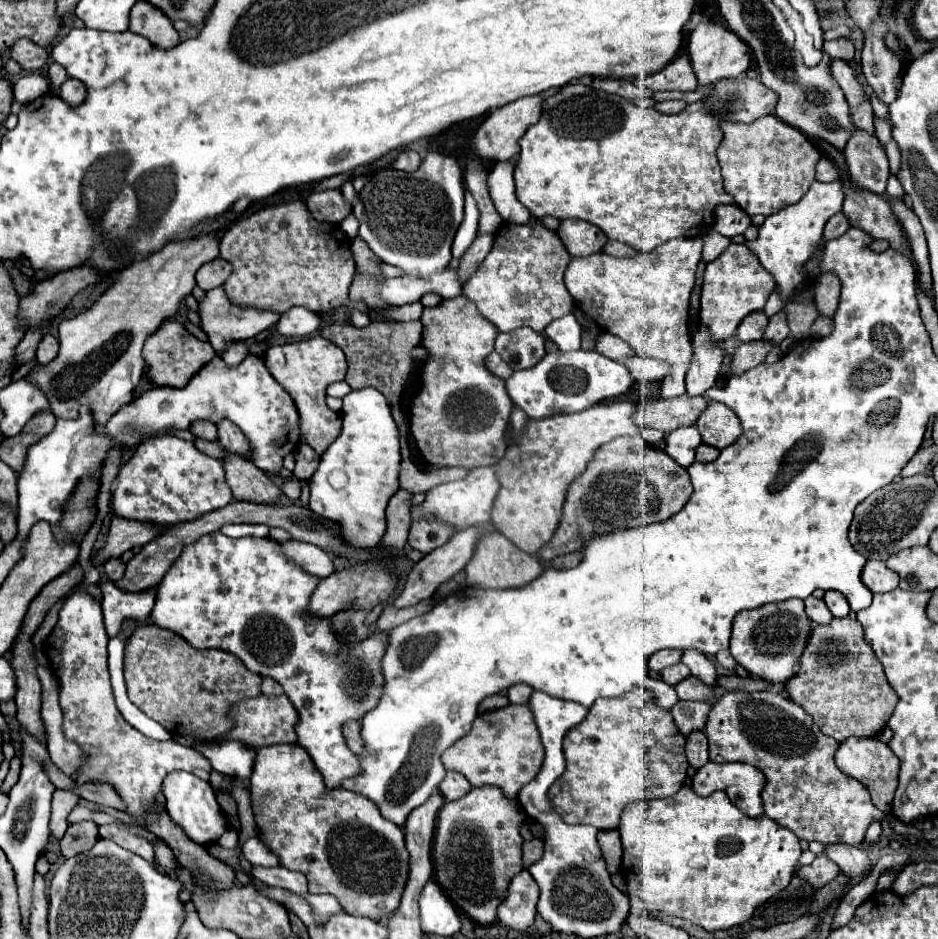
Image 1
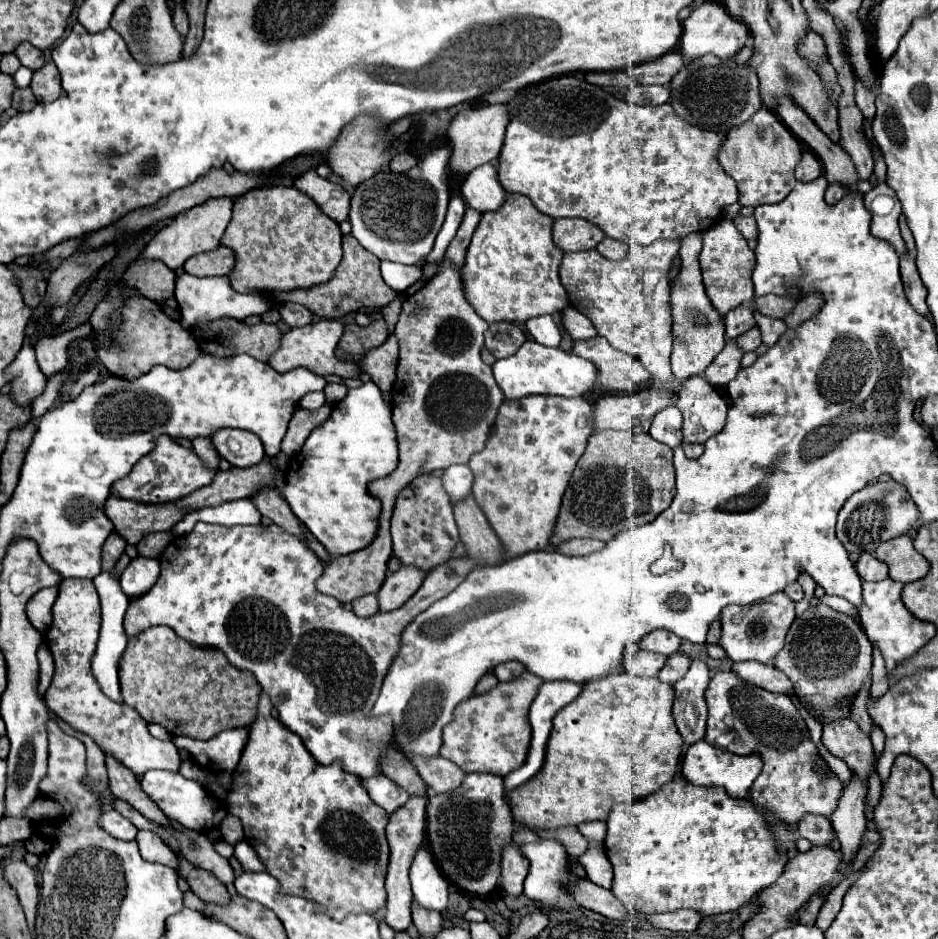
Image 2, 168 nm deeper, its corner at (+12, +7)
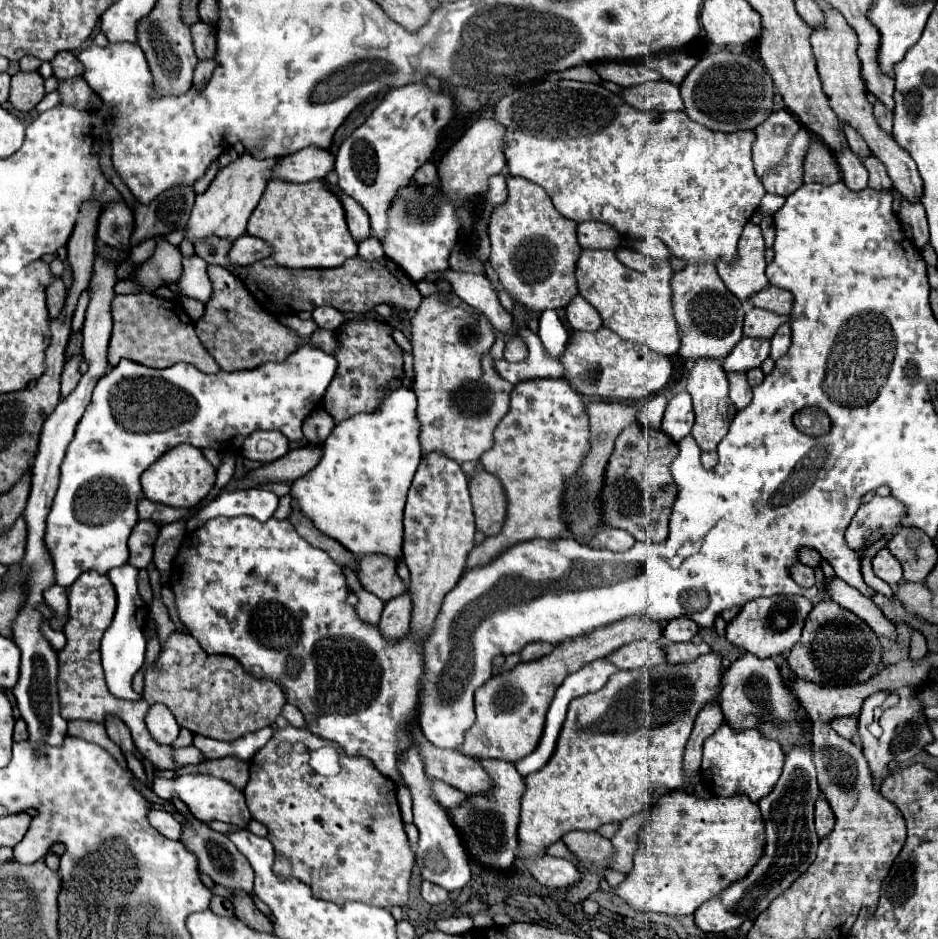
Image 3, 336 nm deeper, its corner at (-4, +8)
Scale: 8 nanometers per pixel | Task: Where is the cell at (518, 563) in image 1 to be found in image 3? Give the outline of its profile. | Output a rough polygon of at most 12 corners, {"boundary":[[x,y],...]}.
{"boundary":[[486,470],[470,478],[476,528],[500,534],[506,518],[502,484]]}

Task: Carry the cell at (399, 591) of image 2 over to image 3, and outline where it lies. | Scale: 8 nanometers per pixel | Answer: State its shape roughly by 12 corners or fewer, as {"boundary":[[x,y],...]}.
{"boundary":[[412,594],[386,602],[378,628],[388,640],[410,630]]}

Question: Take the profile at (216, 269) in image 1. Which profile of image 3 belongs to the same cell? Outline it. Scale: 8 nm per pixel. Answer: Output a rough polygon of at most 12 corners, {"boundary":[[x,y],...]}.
{"boundary":[[252,236],[238,238],[228,260],[248,266],[272,254],[272,248]]}

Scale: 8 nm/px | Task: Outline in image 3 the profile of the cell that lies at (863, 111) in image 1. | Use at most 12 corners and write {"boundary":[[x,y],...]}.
{"boundary":[[876,156],[864,158],[870,188],[890,190],[892,182]]}

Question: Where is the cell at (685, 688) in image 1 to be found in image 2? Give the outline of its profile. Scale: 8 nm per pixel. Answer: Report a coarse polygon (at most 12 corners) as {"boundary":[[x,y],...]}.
{"boundary":[[686,653],[668,657],[658,673],[660,681],[680,681],[692,657]]}

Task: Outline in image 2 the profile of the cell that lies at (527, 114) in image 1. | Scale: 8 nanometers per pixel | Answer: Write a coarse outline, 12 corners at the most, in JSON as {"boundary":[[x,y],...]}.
{"boundary":[[506,105],[460,111],[448,169],[466,177],[502,149]]}

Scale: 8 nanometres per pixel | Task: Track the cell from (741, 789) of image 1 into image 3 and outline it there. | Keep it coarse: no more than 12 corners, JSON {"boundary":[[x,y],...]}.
{"boundary":[[726,724],[704,742],[702,784],[714,796],[772,792],[778,742]]}

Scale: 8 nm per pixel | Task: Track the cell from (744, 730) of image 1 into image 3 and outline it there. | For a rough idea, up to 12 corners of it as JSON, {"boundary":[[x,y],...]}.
{"boundary":[[742,654],[722,676],[726,724],[784,754],[810,730],[778,664]]}

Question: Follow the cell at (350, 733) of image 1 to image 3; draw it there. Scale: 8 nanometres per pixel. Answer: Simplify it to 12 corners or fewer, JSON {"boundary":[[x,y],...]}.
{"boundary":[[434,780],[432,796],[442,808],[458,806],[464,792]]}

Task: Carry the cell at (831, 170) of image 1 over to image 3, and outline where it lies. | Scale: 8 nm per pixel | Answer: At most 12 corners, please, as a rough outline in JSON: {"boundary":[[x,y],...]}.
{"boundary":[[812,142],[804,162],[804,182],[840,182],[832,150]]}

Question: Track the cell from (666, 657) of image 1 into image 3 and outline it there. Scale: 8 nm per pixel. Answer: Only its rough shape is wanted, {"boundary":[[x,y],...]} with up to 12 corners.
{"boundary":[[676,618],[662,628],[664,642],[690,642],[698,626]]}

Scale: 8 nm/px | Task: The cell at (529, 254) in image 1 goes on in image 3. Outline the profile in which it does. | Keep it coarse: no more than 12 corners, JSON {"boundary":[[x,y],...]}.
{"boundary":[[510,176],[490,266],[526,310],[578,296],[576,222]]}

